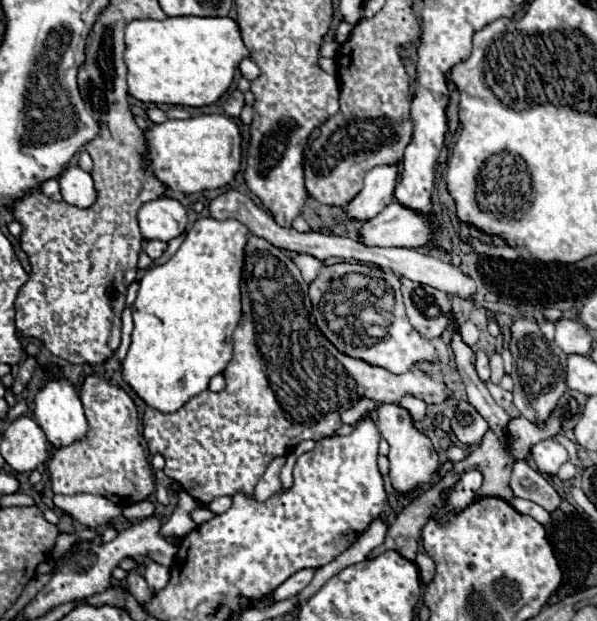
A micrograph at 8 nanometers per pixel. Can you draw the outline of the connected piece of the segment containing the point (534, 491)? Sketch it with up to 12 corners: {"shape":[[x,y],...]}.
{"shape":[[527,461],[515,463],[509,487],[547,511],[559,493]]}

